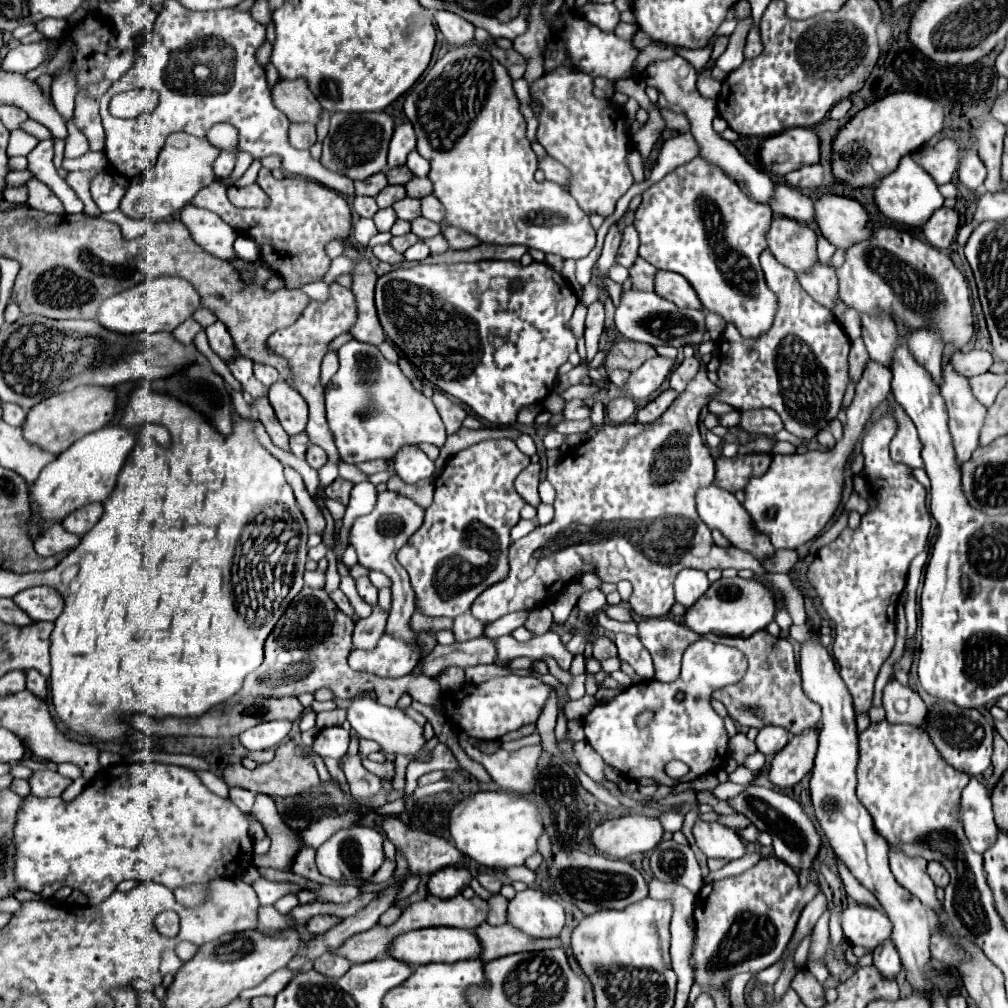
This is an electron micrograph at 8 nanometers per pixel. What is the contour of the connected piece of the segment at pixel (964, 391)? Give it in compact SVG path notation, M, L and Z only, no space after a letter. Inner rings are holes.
M950 362L944 366L944 384L940 386L940 392L948 410L948 430L952 436L956 462L962 466L978 448L978 434L986 408L974 400L968 388L968 380L952 372Z

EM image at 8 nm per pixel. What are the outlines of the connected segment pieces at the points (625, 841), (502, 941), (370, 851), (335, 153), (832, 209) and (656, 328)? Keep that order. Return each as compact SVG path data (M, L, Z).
M628 814L602 822L592 832L592 842L596 848L612 858L628 858L636 852L654 850L664 836L664 828L658 818Z
M484 922L480 928L474 930L480 940L484 940L484 956L482 960L494 960L502 958L508 954L518 954L518 952L536 952L536 950L548 950L548 948L560 948L560 938L548 938L548 940L538 940L522 930L504 924L504 926L490 926Z
M350 826L336 832L316 850L316 866L322 876L332 880L344 878L372 878L384 862L384 836L376 828L368 826Z
M336 112L330 118L330 132L322 144L320 162L332 170L340 172L352 180L364 180L386 168L386 152L394 132L394 120L386 112L364 112L364 114L344 114Z
M836 194L814 200L814 224L836 248L848 248L852 240L864 240L870 232L868 214L860 202Z
M628 288L622 292L620 304L614 314L616 330L634 342L646 342L652 346L674 346L682 348L686 344L698 346L704 340L704 312L696 312L692 308L678 308L670 300L664 300L656 292L644 292L636 288Z

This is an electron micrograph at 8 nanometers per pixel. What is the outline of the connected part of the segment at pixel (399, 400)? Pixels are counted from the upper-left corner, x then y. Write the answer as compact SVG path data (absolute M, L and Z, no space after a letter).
M350 340L338 350L338 360L340 368L326 386L326 406L328 424L344 462L388 458L406 444L446 442L444 424L432 400L416 392L402 370L388 362L376 346Z

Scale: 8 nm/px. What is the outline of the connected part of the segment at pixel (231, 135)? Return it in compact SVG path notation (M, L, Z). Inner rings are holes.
M216 124L208 132L208 140L220 148L232 148L236 144L236 130L230 124Z

